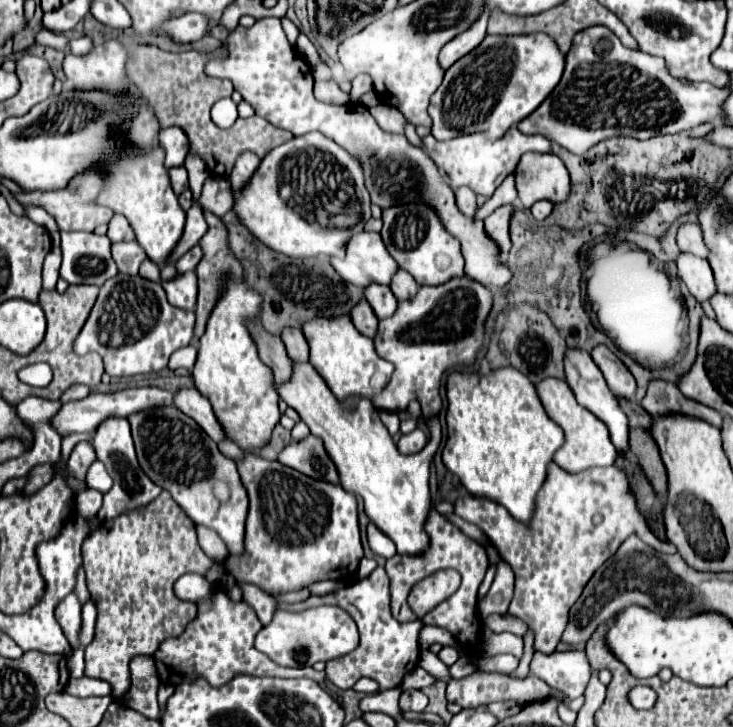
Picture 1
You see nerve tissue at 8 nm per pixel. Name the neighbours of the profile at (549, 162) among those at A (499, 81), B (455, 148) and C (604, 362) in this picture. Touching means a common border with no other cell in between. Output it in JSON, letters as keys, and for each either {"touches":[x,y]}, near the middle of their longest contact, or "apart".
{"A":"apart","B":{"touches":[530,151]},"C":"apart"}

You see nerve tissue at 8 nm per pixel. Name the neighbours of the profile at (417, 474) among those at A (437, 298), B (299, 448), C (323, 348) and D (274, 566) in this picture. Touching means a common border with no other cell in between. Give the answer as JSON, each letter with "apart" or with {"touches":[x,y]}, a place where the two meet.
{"A":{"touches":[375,406]},"B":{"touches":[328,454]},"C":{"touches":[331,390]},"D":{"touches":[346,489]}}

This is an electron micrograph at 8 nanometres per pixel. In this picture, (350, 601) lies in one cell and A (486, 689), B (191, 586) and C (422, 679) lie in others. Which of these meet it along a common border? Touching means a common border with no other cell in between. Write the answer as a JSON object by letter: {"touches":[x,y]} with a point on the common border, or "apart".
{"A":"apart","B":"apart","C":{"touches":[406,673]}}

